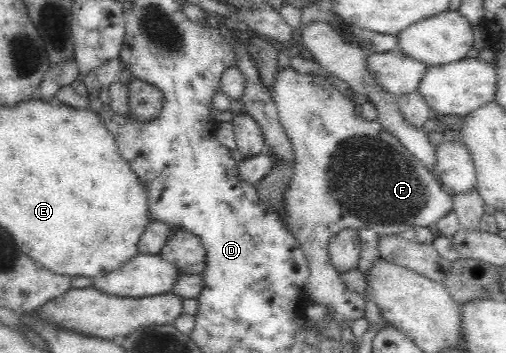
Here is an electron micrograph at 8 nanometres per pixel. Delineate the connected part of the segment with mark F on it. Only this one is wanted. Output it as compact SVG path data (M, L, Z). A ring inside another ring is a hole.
M291 67L281 69L272 89L272 98L280 124L293 144L293 175L284 195L287 222L309 262L307 291L312 301L332 307L340 319L364 317L365 302L360 293L351 291L339 278L338 269L330 261L327 239L341 229L372 229L377 234L396 234L410 227L433 228L452 211L453 200L431 172L377 120L365 120L356 115L354 103L327 83L323 77L301 74Z

